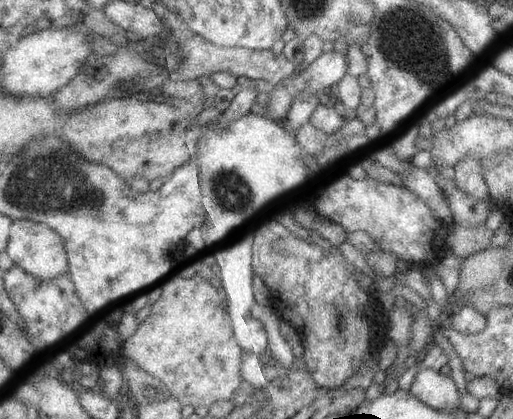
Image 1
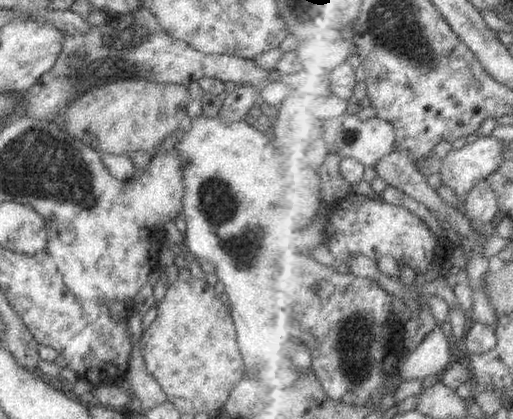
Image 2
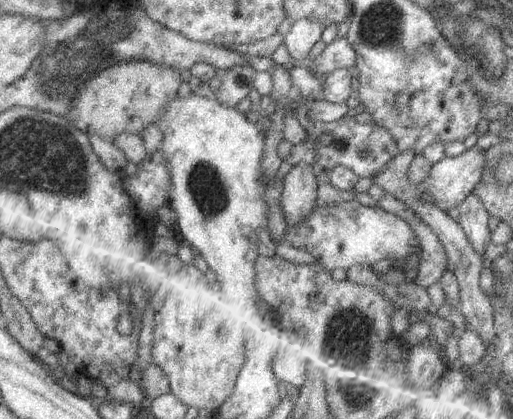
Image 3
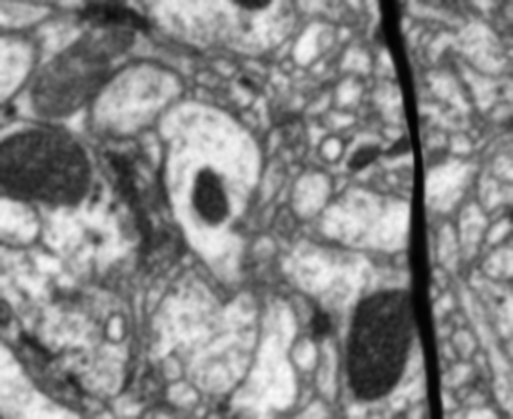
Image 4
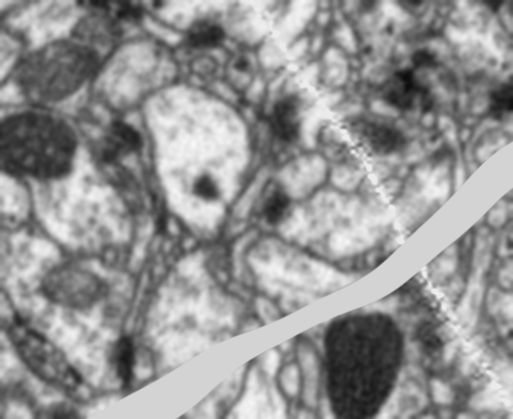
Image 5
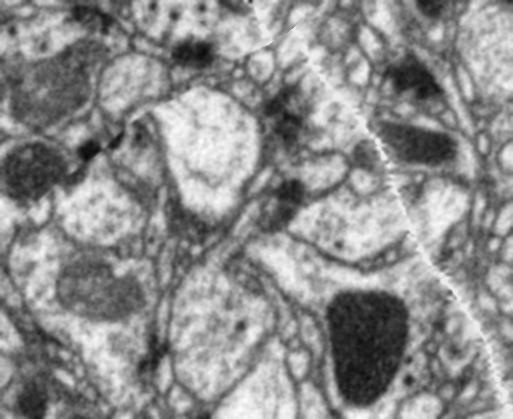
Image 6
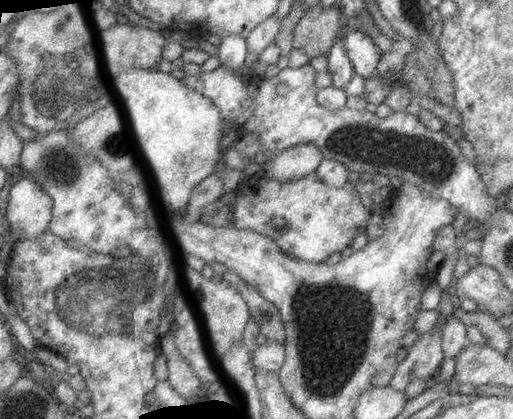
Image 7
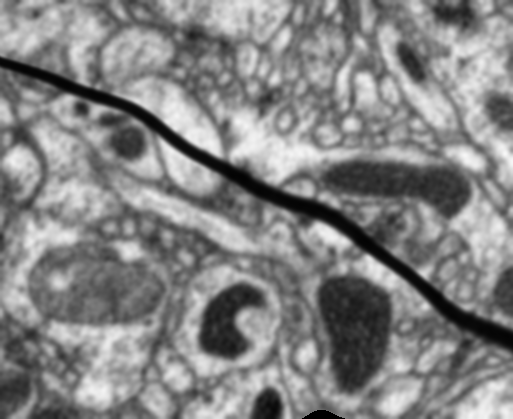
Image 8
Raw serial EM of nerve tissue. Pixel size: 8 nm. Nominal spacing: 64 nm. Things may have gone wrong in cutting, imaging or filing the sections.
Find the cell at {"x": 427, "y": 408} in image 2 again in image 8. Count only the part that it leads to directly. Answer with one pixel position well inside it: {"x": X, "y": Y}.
{"x": 398, "y": 396}

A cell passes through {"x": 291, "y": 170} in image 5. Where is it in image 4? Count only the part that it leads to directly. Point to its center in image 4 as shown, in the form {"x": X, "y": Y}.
{"x": 313, "y": 192}

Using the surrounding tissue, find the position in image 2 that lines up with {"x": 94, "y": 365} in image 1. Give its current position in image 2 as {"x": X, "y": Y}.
{"x": 101, "y": 378}

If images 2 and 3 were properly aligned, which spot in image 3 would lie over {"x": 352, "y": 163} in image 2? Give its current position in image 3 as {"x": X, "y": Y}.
{"x": 345, "y": 171}

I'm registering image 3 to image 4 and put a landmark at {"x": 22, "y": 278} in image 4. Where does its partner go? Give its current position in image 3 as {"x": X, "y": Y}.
{"x": 29, "y": 272}

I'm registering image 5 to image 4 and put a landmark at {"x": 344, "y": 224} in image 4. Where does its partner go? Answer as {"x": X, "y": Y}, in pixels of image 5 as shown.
{"x": 312, "y": 231}

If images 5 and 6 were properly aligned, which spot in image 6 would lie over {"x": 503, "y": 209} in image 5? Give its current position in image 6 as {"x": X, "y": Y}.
{"x": 506, "y": 185}

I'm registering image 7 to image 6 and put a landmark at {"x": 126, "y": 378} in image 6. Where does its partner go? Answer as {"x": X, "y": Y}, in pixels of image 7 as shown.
{"x": 127, "y": 390}

